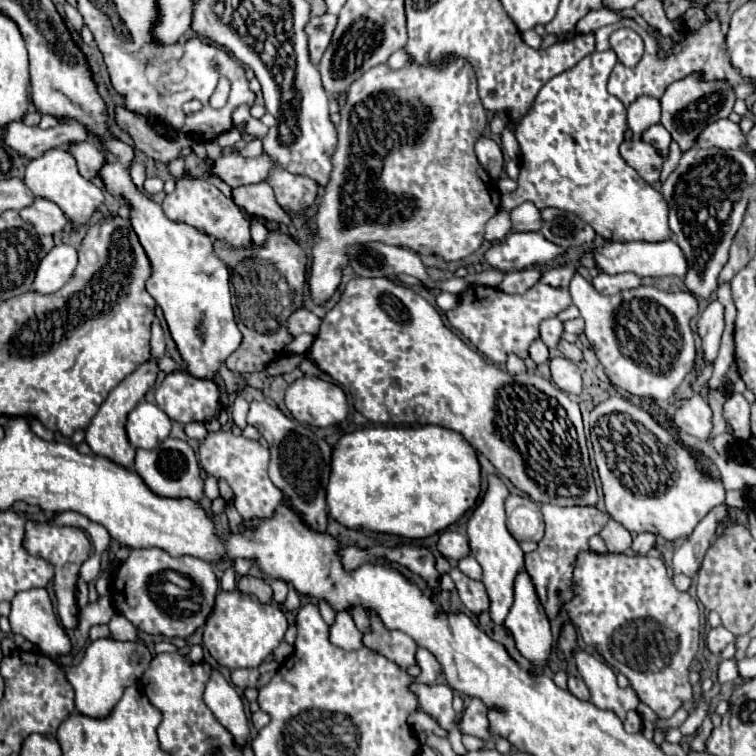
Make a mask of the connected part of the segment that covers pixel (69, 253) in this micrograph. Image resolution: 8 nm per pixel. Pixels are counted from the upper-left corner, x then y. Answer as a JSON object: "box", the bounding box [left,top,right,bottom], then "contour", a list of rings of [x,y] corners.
{"box":[32,244,76,294],"contour":[[[58,244],[44,256],[44,260],[40,260],[32,290],[40,294],[58,292],[72,278],[74,270],[76,248],[70,244]]]}

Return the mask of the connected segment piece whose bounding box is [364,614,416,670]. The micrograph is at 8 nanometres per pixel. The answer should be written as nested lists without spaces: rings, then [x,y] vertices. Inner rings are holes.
[[[370,614],[370,624],[372,624],[372,632],[364,634],[364,646],[384,654],[388,660],[396,662],[402,670],[416,664],[414,658],[416,644],[412,644],[410,636],[404,636],[404,632],[388,632],[380,624],[380,620],[376,620],[376,616],[372,614]]]

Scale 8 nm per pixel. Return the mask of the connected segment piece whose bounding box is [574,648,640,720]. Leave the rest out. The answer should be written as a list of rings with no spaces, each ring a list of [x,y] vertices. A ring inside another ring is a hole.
[[[580,648],[574,650],[574,662],[590,690],[592,704],[616,712],[620,720],[624,720],[630,710],[636,710],[636,706],[640,704],[636,692],[630,686],[620,688],[616,684],[616,674],[604,662],[596,660],[592,654]]]

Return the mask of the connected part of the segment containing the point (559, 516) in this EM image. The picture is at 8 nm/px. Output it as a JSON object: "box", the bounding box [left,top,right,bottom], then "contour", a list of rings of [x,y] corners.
{"box":[526,504,610,618],"contour":[[[544,504],[542,506],[544,522],[546,522],[546,534],[538,544],[538,550],[532,554],[526,554],[526,570],[532,576],[532,582],[536,586],[538,598],[548,614],[548,618],[554,618],[564,600],[572,598],[572,564],[576,560],[576,554],[580,550],[588,550],[588,540],[598,534],[604,524],[610,520],[610,516],[596,506],[554,506]]]}

